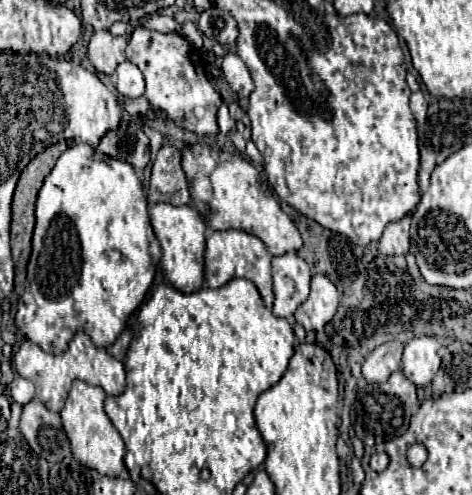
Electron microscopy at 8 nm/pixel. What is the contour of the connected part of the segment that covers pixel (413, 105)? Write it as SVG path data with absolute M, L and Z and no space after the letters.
M413 92L410 96L410 110L416 118L417 125L423 125L426 123L428 103L424 100L424 94L422 92Z

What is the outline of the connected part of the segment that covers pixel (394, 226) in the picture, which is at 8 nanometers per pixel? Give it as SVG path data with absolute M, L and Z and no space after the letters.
M410 216L400 222L392 222L386 226L382 238L378 240L378 252L382 256L406 256L408 254L408 230L410 230Z

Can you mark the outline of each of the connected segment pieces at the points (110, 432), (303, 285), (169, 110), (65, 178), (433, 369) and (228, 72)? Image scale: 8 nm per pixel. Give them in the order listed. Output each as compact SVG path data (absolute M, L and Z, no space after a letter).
M74 380L66 404L60 410L64 430L68 434L72 454L84 466L90 466L106 476L118 476L124 468L124 440L120 438L118 430L112 426L110 418L104 412L104 398L106 392L100 386L90 386L82 380Z
M296 252L272 258L272 278L276 296L272 312L276 316L290 318L294 310L308 298L310 276L312 274L308 264Z
M142 26L132 30L132 38L126 48L126 58L140 68L146 80L144 96L150 104L162 110L176 126L192 130L200 136L218 134L216 112L222 104L220 94L212 88L204 74L204 60L200 52L180 34L152 32Z
M90 144L70 146L58 158L56 166L46 176L44 186L38 192L38 202L36 202L36 228L34 228L34 238L32 238L32 256L30 256L30 262L28 262L28 282L26 282L28 296L24 296L20 300L20 304L18 304L18 310L20 310L20 316L16 318L18 330L22 332L24 338L32 340L42 350L54 352L54 354L60 354L60 352L66 350L66 344L76 334L76 330L84 330L92 338L92 342L96 346L108 348L118 338L118 334L124 330L128 316L145 301L147 292L153 286L158 262L160 262L160 244L158 244L158 240L156 240L156 236L152 232L152 226L150 226L150 220L148 220L148 202L144 198L142 182L136 176L134 168L128 162L122 162L118 158L106 158L102 154L96 154L96 148L92 148Z
M432 336L412 338L404 346L402 356L402 372L416 386L426 386L434 380L440 368L440 344Z
M228 52L222 58L222 72L226 76L226 82L230 84L230 88L240 96L240 98L248 98L250 92L254 90L250 72L246 70L246 64L238 58L238 54Z

